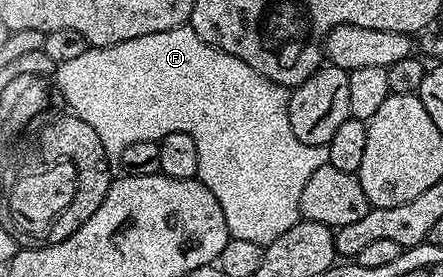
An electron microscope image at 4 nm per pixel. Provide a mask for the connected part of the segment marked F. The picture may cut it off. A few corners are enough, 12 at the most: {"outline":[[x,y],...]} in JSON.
{"outline":[[190,24],[58,63],[113,160],[185,132],[228,235],[300,221],[327,145]]}

